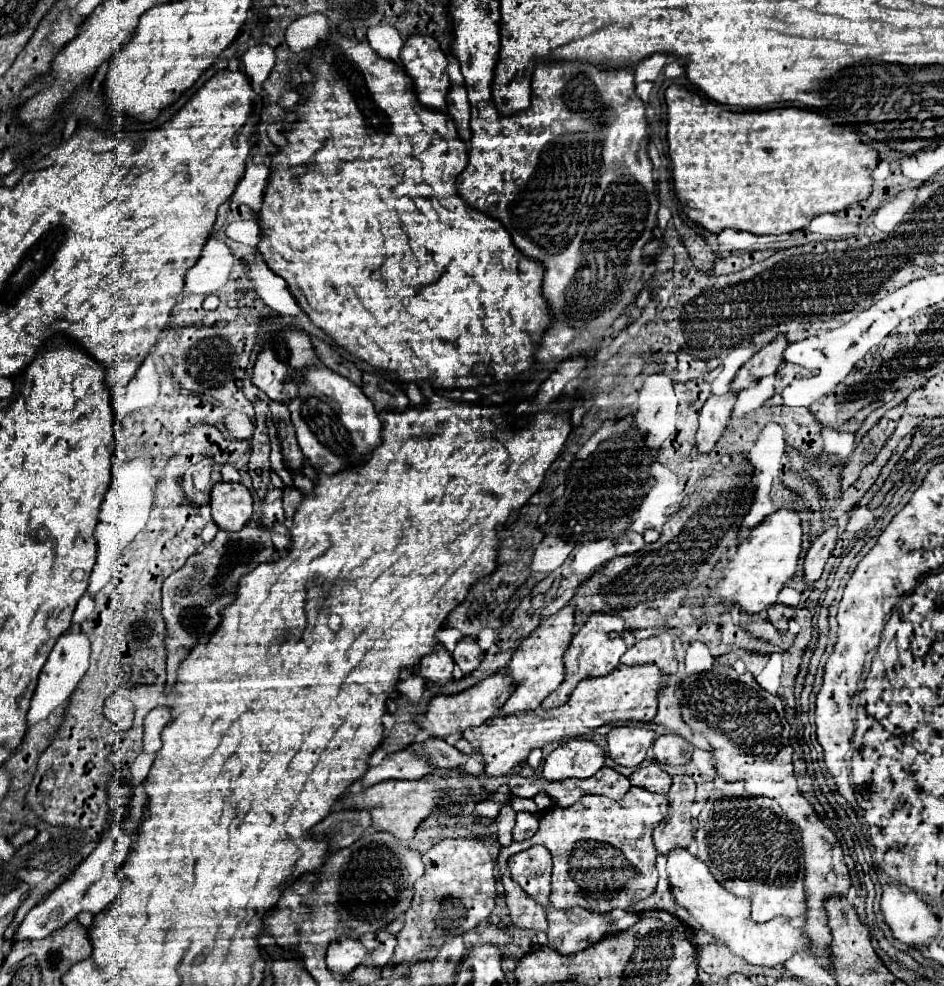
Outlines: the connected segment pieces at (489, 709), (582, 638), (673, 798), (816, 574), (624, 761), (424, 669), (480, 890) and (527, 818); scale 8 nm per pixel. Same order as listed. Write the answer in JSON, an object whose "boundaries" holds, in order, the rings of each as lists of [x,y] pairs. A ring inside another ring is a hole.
{"boundaries":[[[[494,674],[494,676],[478,682],[476,686],[472,686],[470,690],[466,690],[462,694],[432,698],[430,706],[428,706],[428,712],[424,716],[418,716],[418,726],[424,728],[424,730],[434,732],[438,738],[446,738],[454,730],[464,732],[466,728],[480,726],[488,718],[496,716],[496,712],[500,710],[500,706],[504,706],[506,698],[510,698],[512,692],[514,692],[512,678],[506,678],[506,674]]],[[[592,614],[586,620],[586,624],[576,632],[576,636],[572,638],[570,650],[566,652],[566,678],[564,678],[564,682],[558,686],[558,690],[554,690],[554,694],[546,696],[546,700],[542,702],[542,708],[550,710],[550,708],[566,704],[570,694],[574,692],[574,686],[580,680],[610,674],[610,670],[614,670],[620,664],[620,656],[626,652],[622,632],[624,632],[622,618],[610,616],[610,614]]],[[[674,776],[668,792],[670,808],[668,818],[654,830],[654,846],[658,854],[666,856],[674,848],[688,848],[692,834],[692,814],[690,808],[694,804],[696,784],[690,776]]],[[[832,526],[822,536],[818,536],[818,540],[810,546],[810,550],[804,558],[804,566],[802,566],[806,588],[812,588],[814,582],[822,576],[822,568],[834,550],[836,538],[838,538],[838,526]]],[[[618,726],[612,728],[608,734],[608,750],[612,760],[620,766],[636,768],[646,760],[648,750],[656,740],[656,732],[648,728],[634,728],[634,726]]],[[[440,648],[440,650],[428,654],[420,660],[418,672],[424,680],[432,680],[432,682],[442,686],[448,680],[452,680],[452,668],[454,668],[452,656],[444,648]]],[[[444,840],[422,854],[426,874],[414,888],[414,900],[404,914],[406,924],[398,934],[398,946],[394,958],[416,960],[432,946],[444,944],[448,936],[468,932],[486,920],[494,908],[496,898],[496,862],[490,856],[488,846],[482,840]]],[[[520,812],[518,818],[516,818],[516,826],[512,828],[512,838],[516,842],[522,842],[526,838],[532,838],[536,828],[538,828],[538,816],[532,816],[528,812]]]]}

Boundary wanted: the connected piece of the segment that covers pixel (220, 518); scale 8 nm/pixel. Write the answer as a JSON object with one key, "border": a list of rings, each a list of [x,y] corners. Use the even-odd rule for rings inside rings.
{"border":[[[218,482],[210,496],[212,520],[220,530],[242,530],[252,516],[252,494],[240,482]]]}

